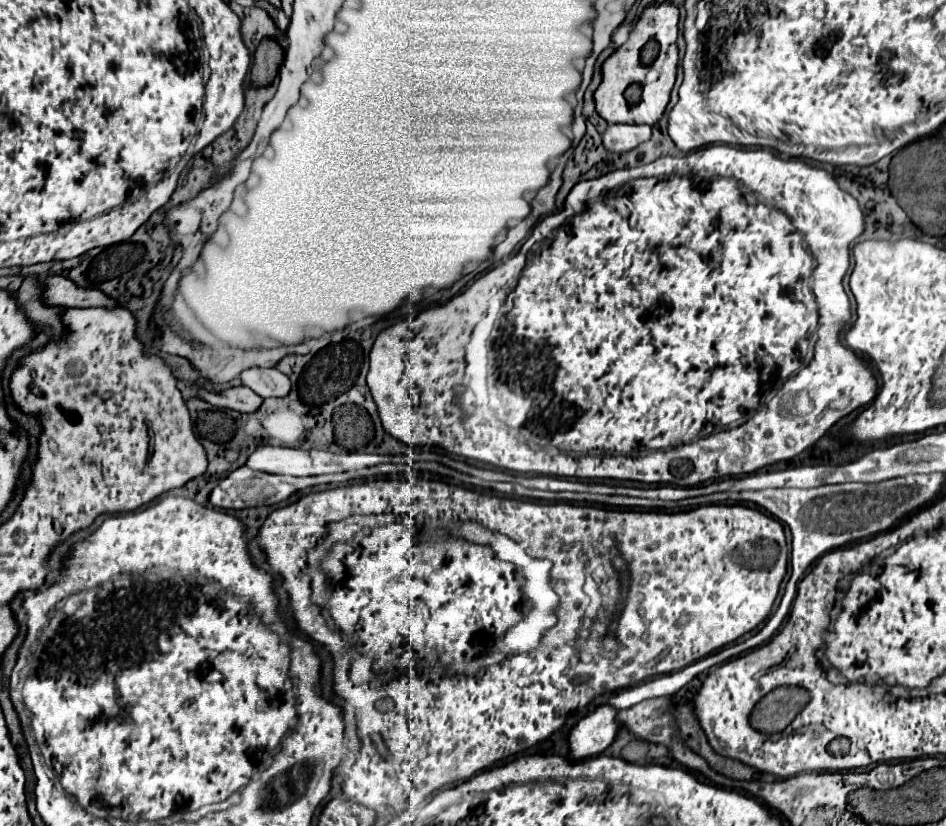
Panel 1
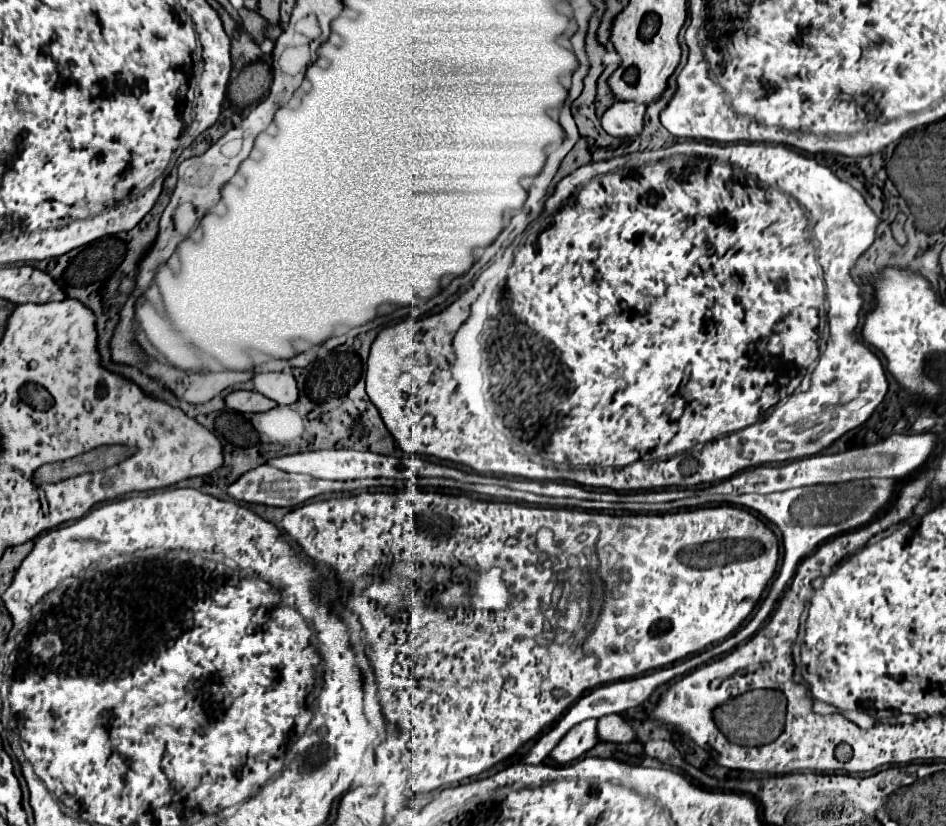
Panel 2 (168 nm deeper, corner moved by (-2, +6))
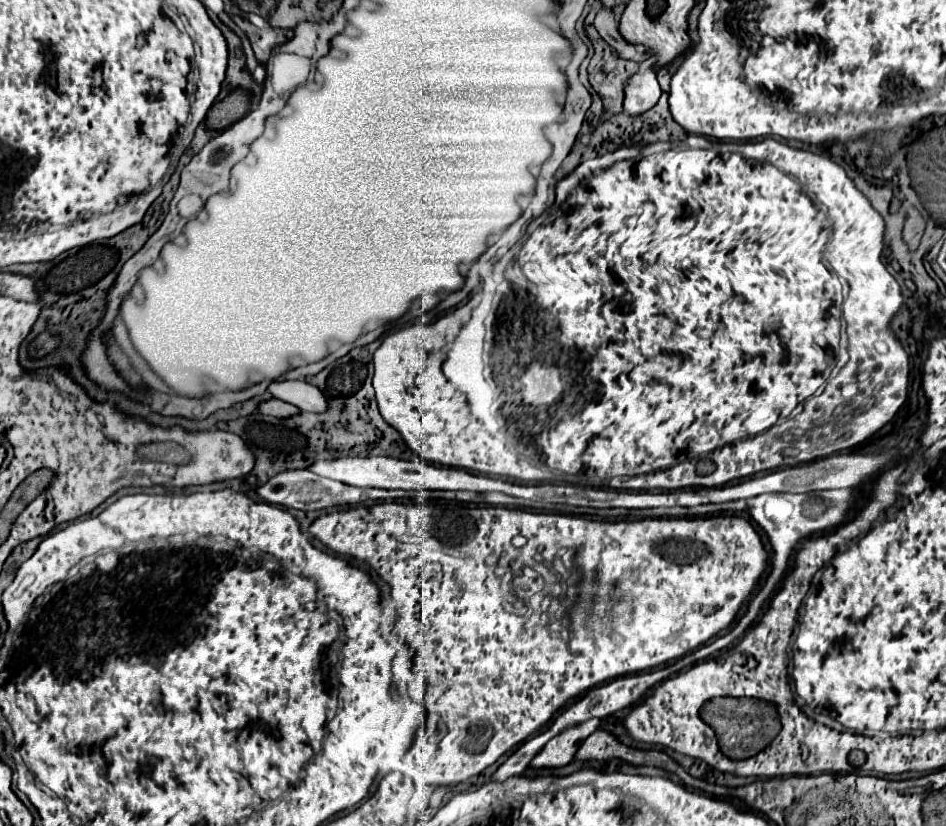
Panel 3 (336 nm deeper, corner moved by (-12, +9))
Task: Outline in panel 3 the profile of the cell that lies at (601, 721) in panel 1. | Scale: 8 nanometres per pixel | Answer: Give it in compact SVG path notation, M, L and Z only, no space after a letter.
M588 719L580 725L568 727L564 729L564 733L558 733L556 737L552 737L552 741L548 741L548 745L544 745L544 749L532 759L534 769L556 769L556 767L564 767L572 761L576 749L580 747L580 743L596 731L596 727L600 725L600 719Z

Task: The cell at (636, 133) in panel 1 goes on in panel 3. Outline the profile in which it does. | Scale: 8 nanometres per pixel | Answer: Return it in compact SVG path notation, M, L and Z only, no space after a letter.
M646 69L638 85L624 83L624 113L640 115L656 105L660 99L660 85L654 69Z

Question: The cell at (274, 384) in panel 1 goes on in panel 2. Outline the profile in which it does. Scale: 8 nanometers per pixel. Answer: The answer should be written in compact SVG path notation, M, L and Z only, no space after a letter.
M260 372L252 378L254 388L278 404L292 404L298 398L296 380L290 372Z

